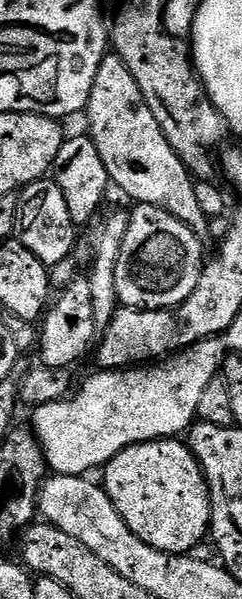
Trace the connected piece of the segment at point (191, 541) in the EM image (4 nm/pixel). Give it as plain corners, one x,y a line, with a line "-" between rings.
174,437
137,443
112,457
104,468
104,486
128,529
169,555
185,555
210,530
210,494
202,467
185,442

